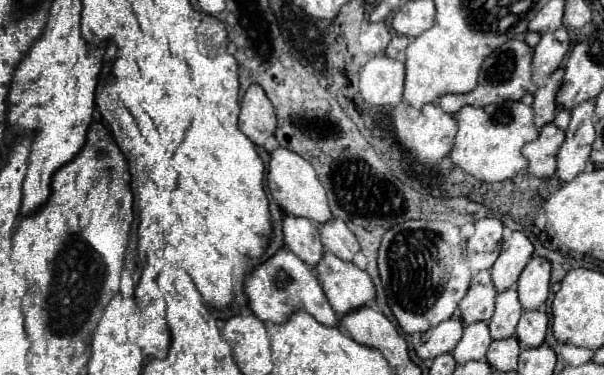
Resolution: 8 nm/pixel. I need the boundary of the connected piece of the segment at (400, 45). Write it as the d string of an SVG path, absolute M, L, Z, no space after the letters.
M394 34L392 40L390 40L390 44L388 44L388 48L386 48L386 54L388 54L390 58L396 58L396 60L404 62L404 60L406 60L406 48L408 48L408 42L410 42L410 40L408 40L406 36Z

